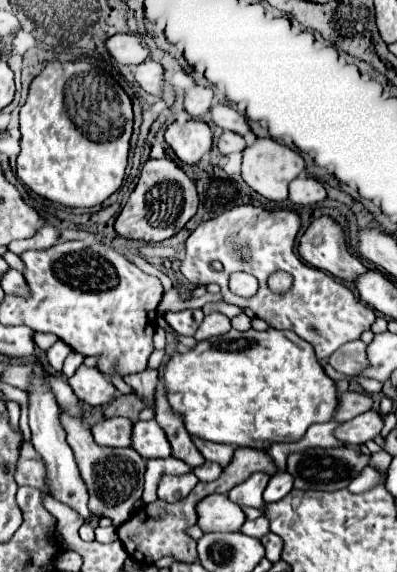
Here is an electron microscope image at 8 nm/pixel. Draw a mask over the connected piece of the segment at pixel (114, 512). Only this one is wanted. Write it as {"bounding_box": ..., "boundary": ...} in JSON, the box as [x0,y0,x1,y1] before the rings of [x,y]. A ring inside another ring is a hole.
{"bounding_box":[62,409,146,527],"boundary":[[[62,409],[62,425],[68,433],[68,445],[74,451],[74,457],[78,461],[80,475],[88,487],[90,493],[90,509],[92,513],[102,513],[104,517],[110,517],[114,521],[114,527],[120,527],[134,511],[138,499],[142,497],[144,489],[144,469],[146,461],[132,449],[110,449],[110,447],[100,447],[96,441],[92,441],[92,433],[84,423],[76,417],[70,417]]]}

